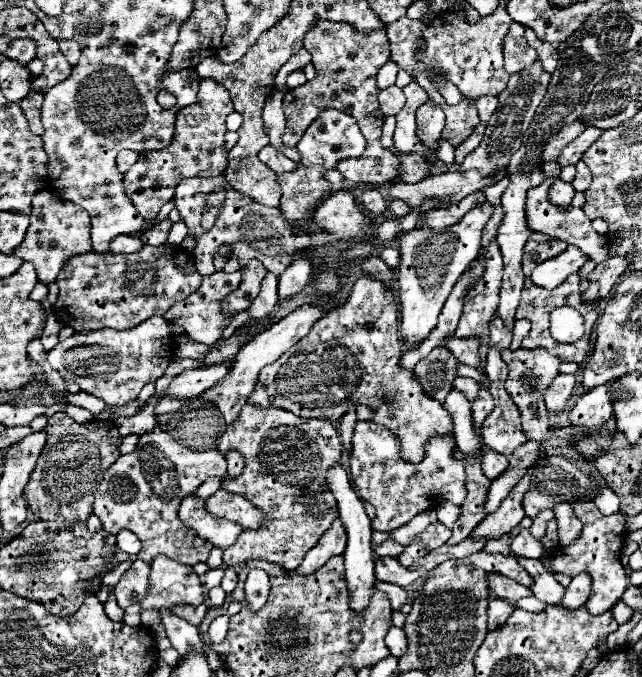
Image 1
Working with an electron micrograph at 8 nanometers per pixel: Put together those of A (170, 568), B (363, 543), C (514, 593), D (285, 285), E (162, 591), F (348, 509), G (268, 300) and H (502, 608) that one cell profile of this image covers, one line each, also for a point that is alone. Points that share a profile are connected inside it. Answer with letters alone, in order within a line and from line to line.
A E
B F
C
D
G
H

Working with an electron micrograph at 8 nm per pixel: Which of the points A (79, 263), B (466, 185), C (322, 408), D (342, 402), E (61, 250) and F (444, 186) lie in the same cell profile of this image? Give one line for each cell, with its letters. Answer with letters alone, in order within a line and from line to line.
A
B F
C D
E

